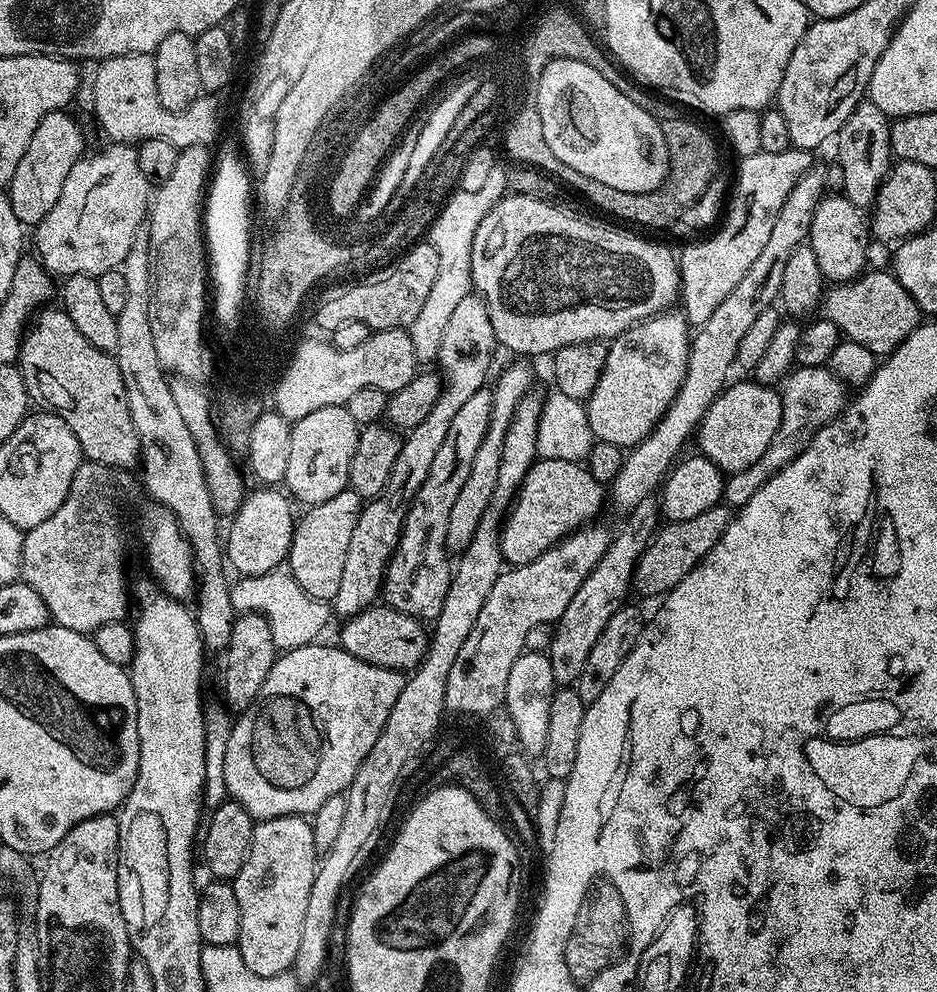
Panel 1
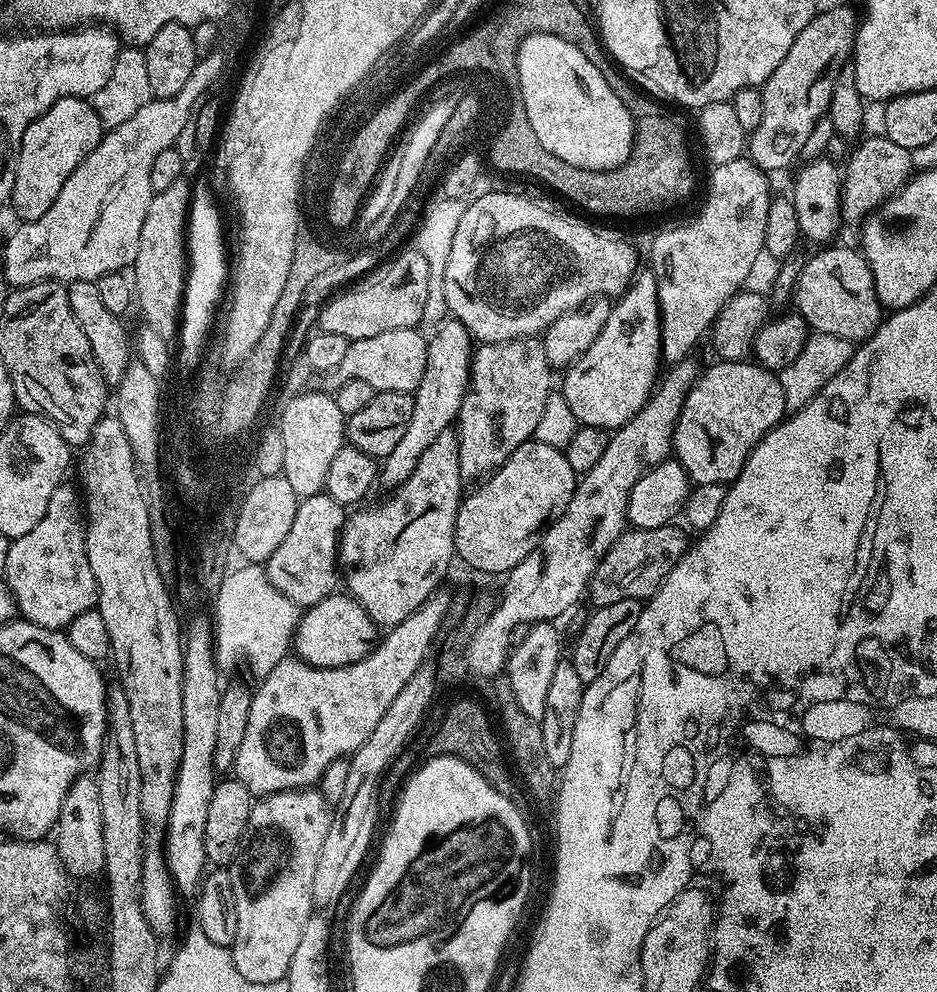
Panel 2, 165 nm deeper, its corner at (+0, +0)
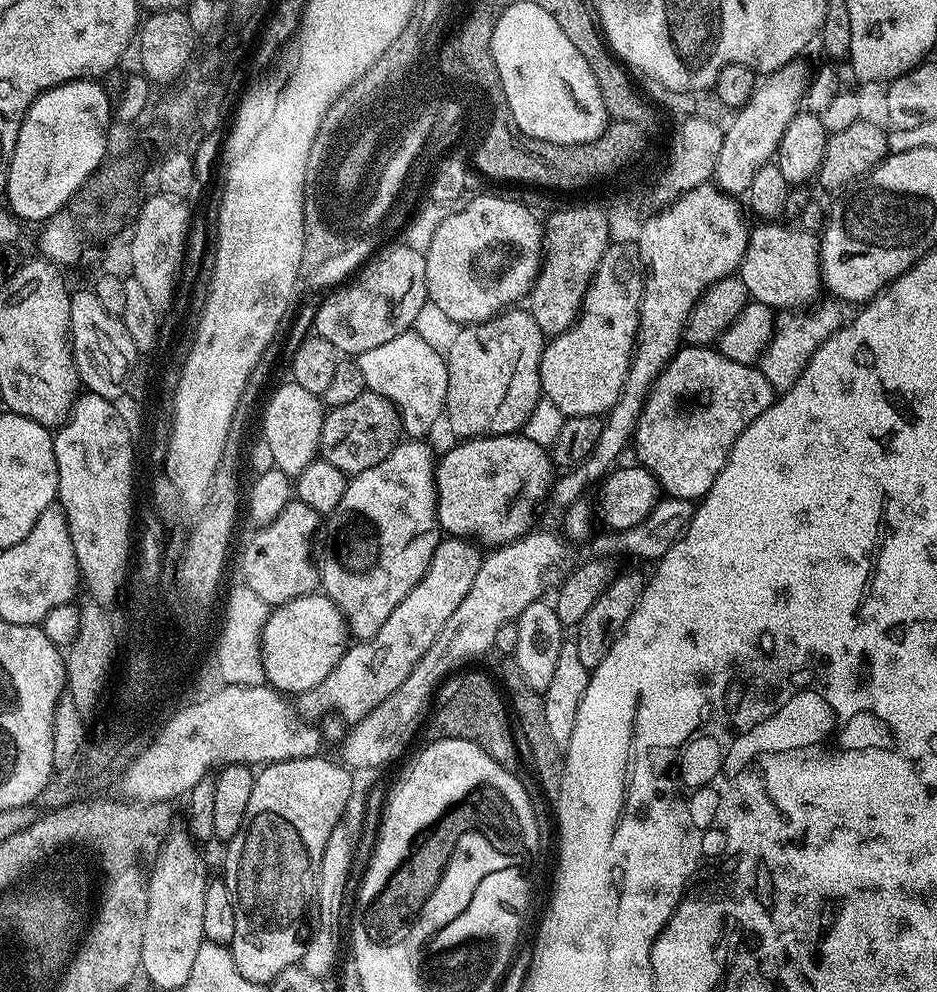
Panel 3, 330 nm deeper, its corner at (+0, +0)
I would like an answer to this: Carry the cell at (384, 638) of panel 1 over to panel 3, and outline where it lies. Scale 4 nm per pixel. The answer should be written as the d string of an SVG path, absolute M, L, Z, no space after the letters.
M323 594L299 596L273 607L260 634L264 679L281 694L308 692L331 677L350 647L350 633L338 606Z

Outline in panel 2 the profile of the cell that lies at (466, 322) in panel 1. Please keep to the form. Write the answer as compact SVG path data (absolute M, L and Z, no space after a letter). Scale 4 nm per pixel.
M455 318L445 319L444 323L435 329L433 336L427 337L428 353L426 354L426 370L422 370L422 382L418 382L416 391L412 397L414 402L414 414L410 418L410 426L406 430L405 436L390 450L388 456L383 457L382 467L379 469L378 476L384 480L388 486L395 486L406 482L410 474L414 474L414 466L418 466L418 458L426 454L427 448L433 444L434 438L442 434L442 430L453 427L456 417L460 415L460 407L464 401L464 396L468 392L468 378L472 375L472 354L474 351L474 341L472 335L462 326L462 322Z

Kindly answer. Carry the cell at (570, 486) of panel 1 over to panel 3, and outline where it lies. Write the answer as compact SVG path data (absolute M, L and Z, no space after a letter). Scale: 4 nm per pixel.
M513 434L510 436L478 436L475 438L464 438L445 454L444 457L435 461L436 469L436 520L440 524L441 529L449 537L462 538L465 536L475 536L478 534L488 543L488 546L499 546L509 544L511 540L517 540L519 536L527 536L533 527L532 519L536 516L536 507L540 504L540 499L549 495L552 482L554 479L554 465L552 457L546 451L546 448L539 445L538 442L531 441L523 434Z

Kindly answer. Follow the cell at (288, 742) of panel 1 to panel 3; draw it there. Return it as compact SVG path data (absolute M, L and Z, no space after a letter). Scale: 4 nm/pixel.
M468 538L441 539L434 550L434 558L430 558L426 574L422 574L418 586L414 586L414 590L410 590L398 606L394 606L394 614L386 618L382 630L378 630L372 640L353 643L344 653L332 671L330 684L336 687L336 704L340 707L337 709L345 721L361 720L367 712L374 710L374 706L386 702L386 698L390 698L390 694L406 682L414 666L418 666L422 654L430 650L434 638L438 638L450 614L458 610L458 605L462 598L466 598L474 577L478 575L482 552L471 542Z

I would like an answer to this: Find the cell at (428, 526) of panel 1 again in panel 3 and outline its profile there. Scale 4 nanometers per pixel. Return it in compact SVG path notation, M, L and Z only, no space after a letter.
M420 438L405 439L378 466L355 473L342 502L327 513L322 524L318 584L323 595L338 606L349 633L360 642L372 640L394 614L394 606L418 586L442 539L436 520L434 455L424 443Z

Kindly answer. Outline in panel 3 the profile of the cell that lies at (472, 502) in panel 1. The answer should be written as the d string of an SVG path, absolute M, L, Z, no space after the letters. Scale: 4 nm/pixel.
M513 306L489 320L477 324L466 324L446 347L448 381L444 399L446 424L452 427L456 438L478 436L510 436L519 433L538 406L540 391L540 363L544 353L546 337L538 330L538 322L523 307Z

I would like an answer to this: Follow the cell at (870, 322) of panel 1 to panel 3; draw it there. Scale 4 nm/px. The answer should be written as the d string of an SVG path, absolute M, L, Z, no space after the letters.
M760 222L748 234L746 254L738 275L749 297L773 310L803 309L822 292L820 278L820 242L800 228L787 228L784 222Z

